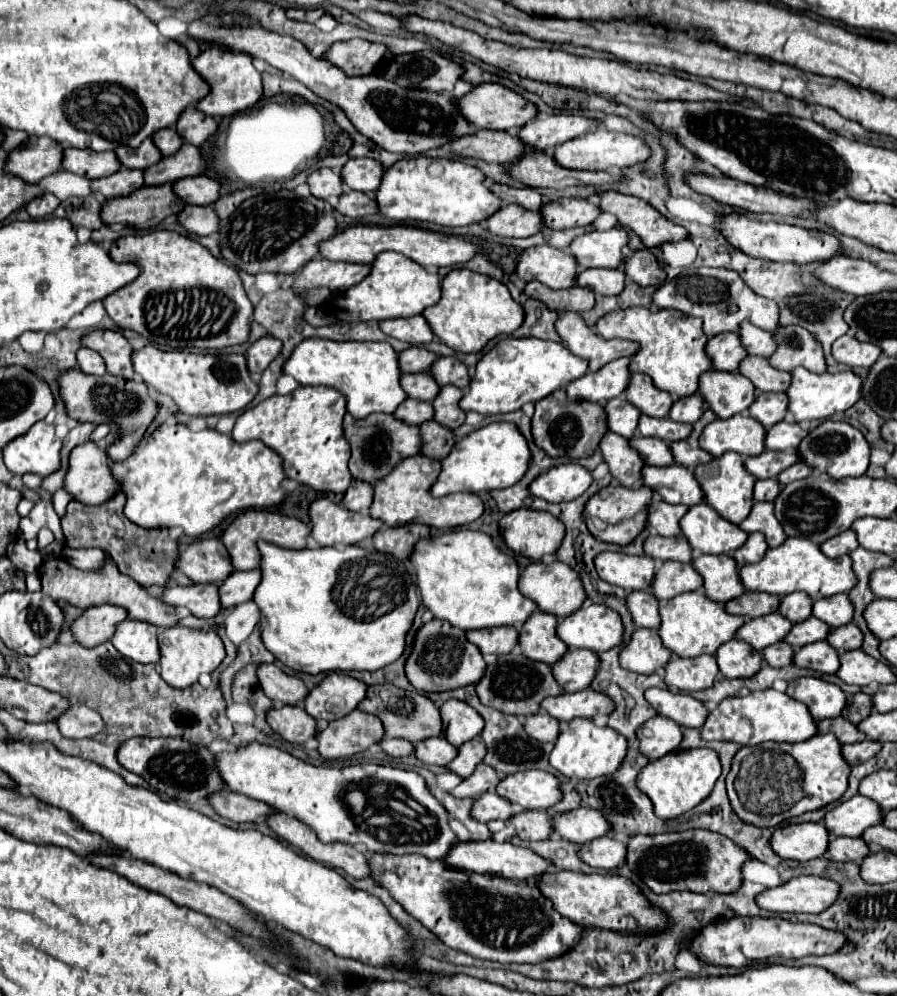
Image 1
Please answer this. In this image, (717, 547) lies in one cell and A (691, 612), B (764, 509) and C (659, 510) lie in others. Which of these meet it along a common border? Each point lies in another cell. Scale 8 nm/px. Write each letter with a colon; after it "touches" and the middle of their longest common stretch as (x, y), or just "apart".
A: apart
B: touches (742, 529)
C: touches (681, 518)

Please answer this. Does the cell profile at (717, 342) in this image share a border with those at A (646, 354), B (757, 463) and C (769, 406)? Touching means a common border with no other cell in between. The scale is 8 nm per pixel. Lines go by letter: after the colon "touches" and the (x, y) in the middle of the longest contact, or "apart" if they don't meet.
A: touches (708, 354)
B: apart
C: apart

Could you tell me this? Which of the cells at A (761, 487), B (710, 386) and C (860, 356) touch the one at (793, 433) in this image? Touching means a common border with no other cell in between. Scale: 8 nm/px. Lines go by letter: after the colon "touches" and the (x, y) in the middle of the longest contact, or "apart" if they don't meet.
A: apart
B: apart
C: apart

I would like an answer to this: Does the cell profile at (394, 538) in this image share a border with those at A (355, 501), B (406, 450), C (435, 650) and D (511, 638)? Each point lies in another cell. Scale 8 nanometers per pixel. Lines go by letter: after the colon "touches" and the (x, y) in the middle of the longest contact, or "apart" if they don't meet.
A: apart
B: apart
C: apart
D: apart

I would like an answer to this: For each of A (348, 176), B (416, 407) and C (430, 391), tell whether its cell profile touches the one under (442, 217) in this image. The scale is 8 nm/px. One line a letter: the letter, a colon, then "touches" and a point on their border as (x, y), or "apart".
A: touches (380, 181)
B: apart
C: apart

